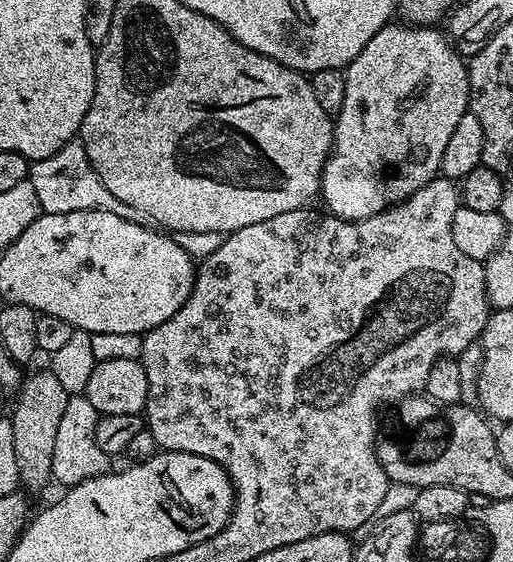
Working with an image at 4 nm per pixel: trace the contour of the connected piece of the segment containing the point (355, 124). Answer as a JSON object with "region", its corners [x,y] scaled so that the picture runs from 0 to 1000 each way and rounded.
{"region":[[[756,41],[743,55],[735,55],[735,62],[727,62],[727,69],[719,69],[719,77],[712,77],[704,98],[696,98],[696,105],[688,105],[673,123],[676,133],[673,183],[649,215],[649,263],[630,299],[626,331],[626,358],[630,351],[632,361],[637,363],[632,365],[635,377],[647,379],[651,386],[663,386],[669,393],[702,393],[719,383],[731,383],[745,372],[754,372],[760,365],[772,365],[776,358],[789,356],[821,333],[828,333],[828,326],[842,322],[856,308],[860,274],[875,256],[875,246],[883,240],[883,231],[891,228],[891,217],[897,215],[899,205],[914,199],[918,164],[914,162],[914,133],[910,132],[912,110],[891,93],[885,78],[875,71],[873,60],[848,48],[770,43]]]}

